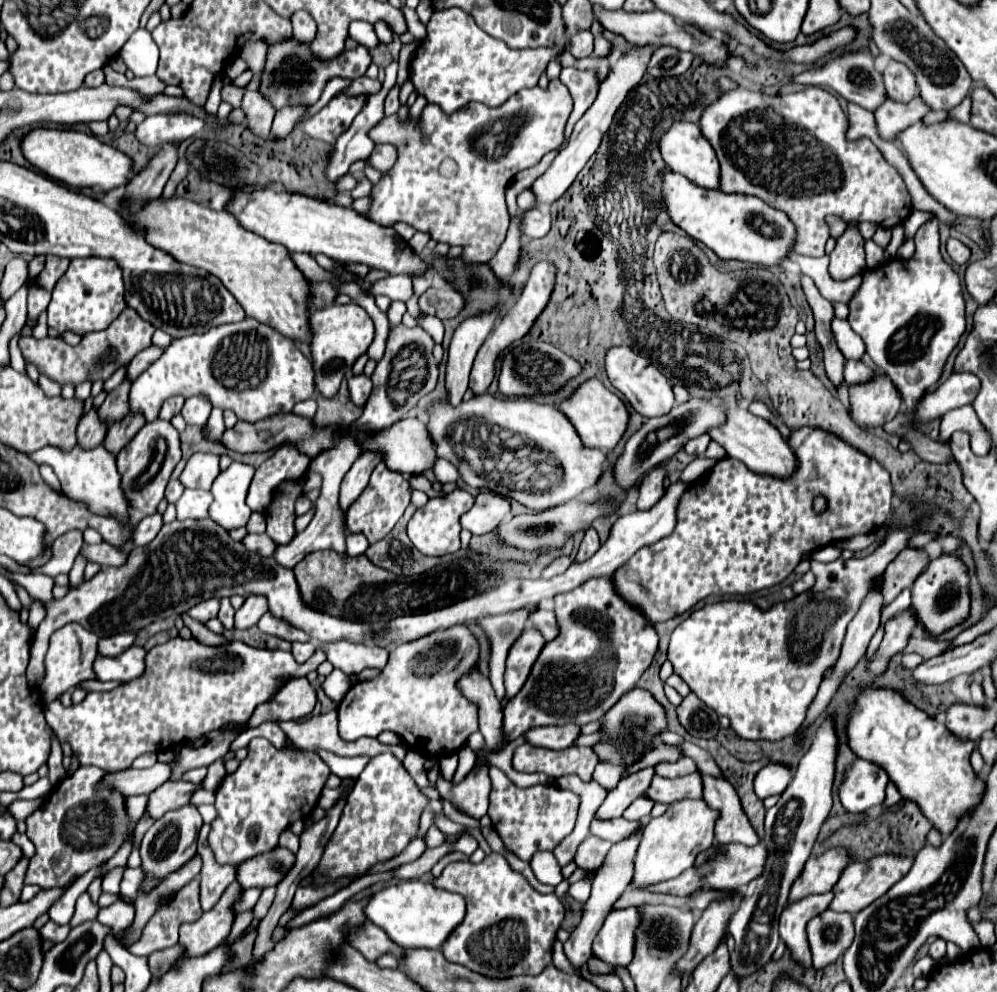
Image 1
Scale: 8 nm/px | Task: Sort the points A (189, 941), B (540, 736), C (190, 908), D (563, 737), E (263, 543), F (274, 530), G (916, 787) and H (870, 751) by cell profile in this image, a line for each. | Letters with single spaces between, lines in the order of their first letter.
A
B D
C
E
F
G H

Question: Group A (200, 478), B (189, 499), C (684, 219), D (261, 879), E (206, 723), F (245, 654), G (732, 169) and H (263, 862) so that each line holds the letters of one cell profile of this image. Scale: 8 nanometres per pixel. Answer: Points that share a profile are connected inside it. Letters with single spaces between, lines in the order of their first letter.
A
B
C
D H
E F
G

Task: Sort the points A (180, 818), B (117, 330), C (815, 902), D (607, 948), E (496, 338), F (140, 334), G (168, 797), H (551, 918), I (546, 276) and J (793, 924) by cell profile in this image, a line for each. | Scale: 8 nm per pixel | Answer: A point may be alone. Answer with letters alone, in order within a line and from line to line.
A
B F
C J
D
E I
G
H

